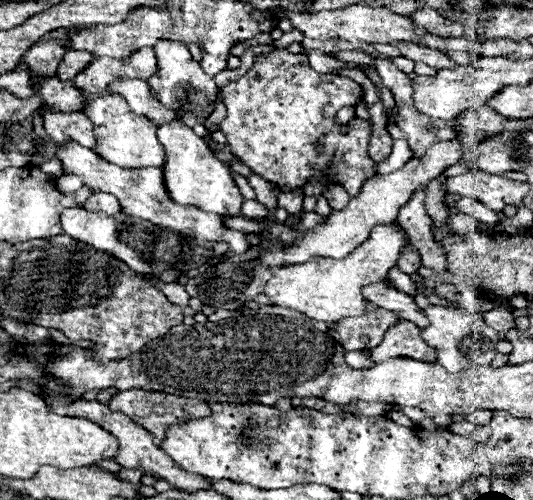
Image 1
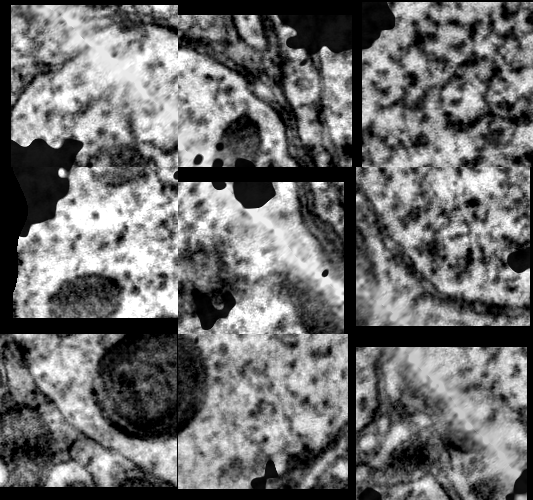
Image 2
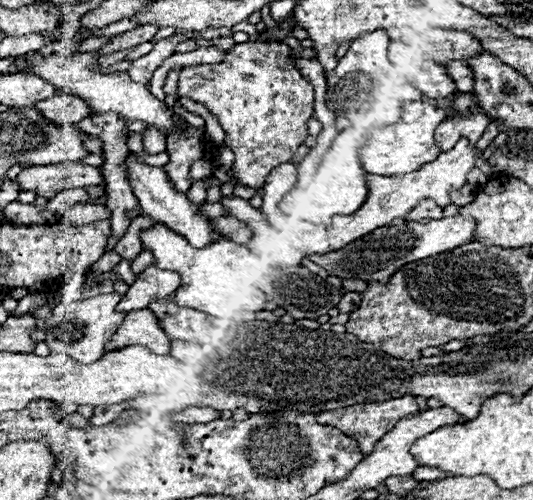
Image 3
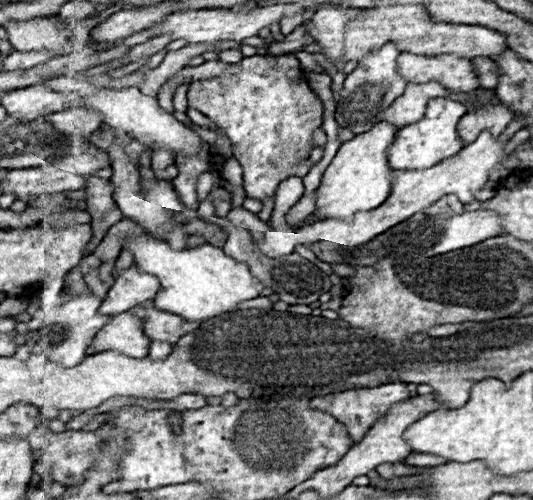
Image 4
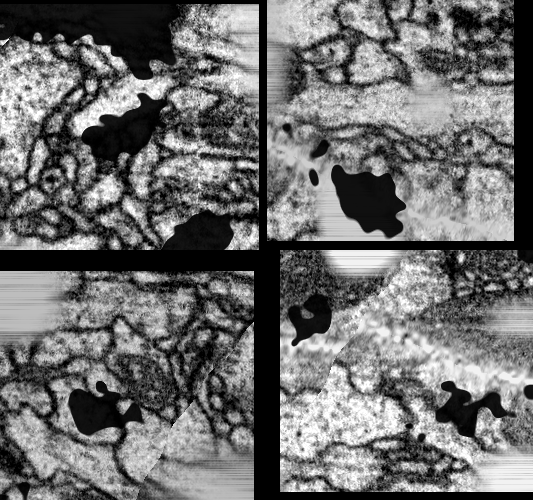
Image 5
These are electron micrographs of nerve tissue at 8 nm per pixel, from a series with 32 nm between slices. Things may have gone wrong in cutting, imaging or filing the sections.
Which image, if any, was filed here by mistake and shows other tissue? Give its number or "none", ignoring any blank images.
2

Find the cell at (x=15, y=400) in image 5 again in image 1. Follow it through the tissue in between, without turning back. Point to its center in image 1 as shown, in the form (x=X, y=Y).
(x=78, y=126)

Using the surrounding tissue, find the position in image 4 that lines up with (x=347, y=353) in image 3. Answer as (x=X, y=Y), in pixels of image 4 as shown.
(x=338, y=339)

